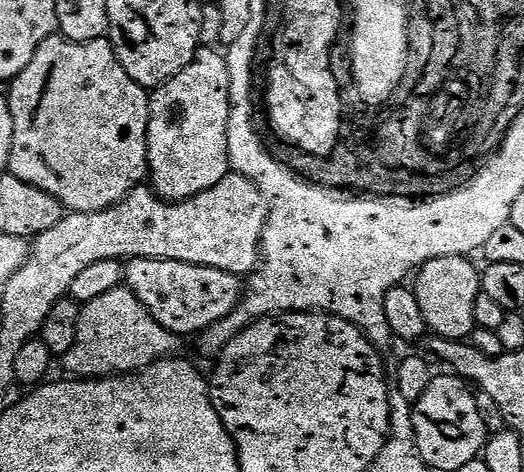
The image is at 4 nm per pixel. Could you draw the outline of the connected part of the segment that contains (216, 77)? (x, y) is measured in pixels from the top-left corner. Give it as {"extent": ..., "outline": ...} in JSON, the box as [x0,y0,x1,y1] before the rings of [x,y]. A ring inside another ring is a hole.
{"extent":[148,49,231,203],"outline":[[[202,49],[176,77],[150,95],[148,179],[152,189],[170,203],[196,197],[231,174],[228,157],[230,74],[226,56],[218,49]]]}

